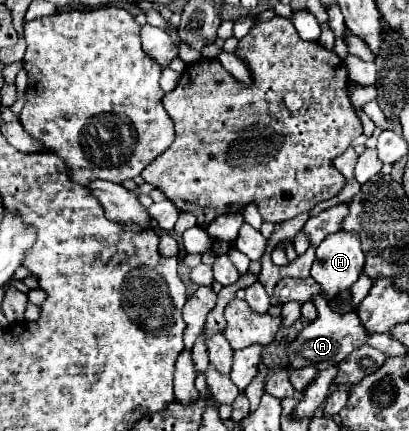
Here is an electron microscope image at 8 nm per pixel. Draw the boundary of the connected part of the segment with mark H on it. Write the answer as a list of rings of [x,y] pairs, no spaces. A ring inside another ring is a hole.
[[[337,231],[321,241],[311,267],[311,277],[319,283],[327,301],[347,291],[361,275],[365,255],[357,233]]]

